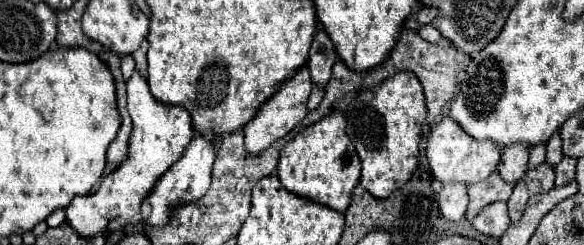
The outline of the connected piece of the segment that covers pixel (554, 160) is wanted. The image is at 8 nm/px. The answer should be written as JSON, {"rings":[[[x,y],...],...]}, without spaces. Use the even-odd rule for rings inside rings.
{"rings":[[[554,134],[546,144],[546,164],[556,166],[562,160],[562,138]]]}

